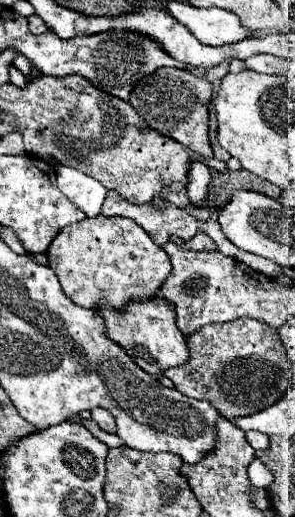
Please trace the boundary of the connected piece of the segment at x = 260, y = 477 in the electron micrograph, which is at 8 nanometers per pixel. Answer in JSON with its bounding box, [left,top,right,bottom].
[247,459,273,489]

